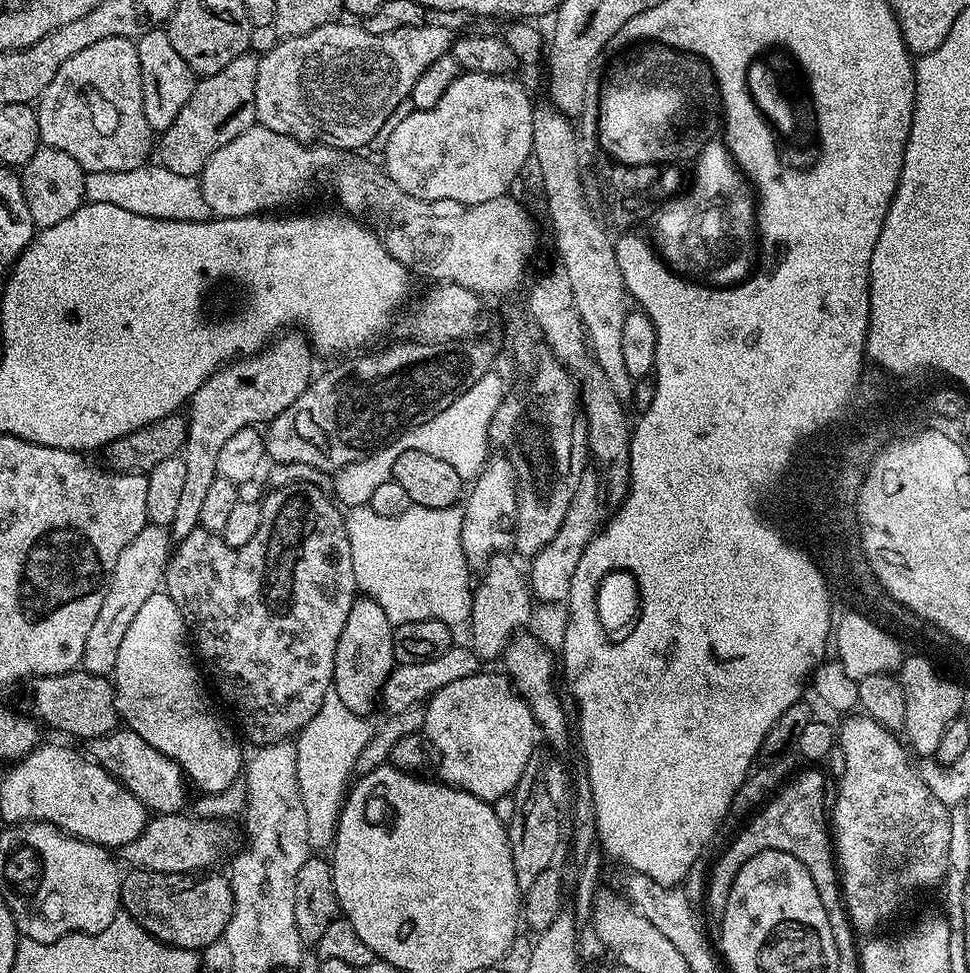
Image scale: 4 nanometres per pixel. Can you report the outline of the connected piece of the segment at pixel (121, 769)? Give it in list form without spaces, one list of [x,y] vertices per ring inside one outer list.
[[[117,730],[109,736],[100,736],[87,745],[87,755],[115,778],[130,794],[143,802],[152,814],[180,812],[188,792],[184,789],[184,772],[166,754],[154,750],[138,733],[131,730]]]

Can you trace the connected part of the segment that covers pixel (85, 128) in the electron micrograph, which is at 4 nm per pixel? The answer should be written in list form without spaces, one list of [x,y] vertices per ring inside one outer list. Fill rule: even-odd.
[[[127,36],[102,38],[94,46],[86,46],[67,62],[62,62],[54,82],[46,86],[35,105],[40,139],[45,145],[56,147],[78,162],[85,173],[98,170],[134,170],[145,163],[154,152],[154,133],[146,122],[142,106],[142,70],[138,66],[138,50]]]

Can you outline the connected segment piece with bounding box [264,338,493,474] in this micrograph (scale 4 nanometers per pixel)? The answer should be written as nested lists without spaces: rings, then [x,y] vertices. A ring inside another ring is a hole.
[[[465,338],[446,344],[392,344],[381,352],[350,361],[337,372],[324,372],[321,376],[319,373],[308,389],[267,425],[264,442],[267,459],[277,460],[280,464],[305,464],[308,468],[335,474],[347,464],[361,460],[365,454],[383,448],[394,434],[422,426],[431,413],[450,406],[454,398],[466,394],[466,390],[493,367],[491,346],[476,339]]]

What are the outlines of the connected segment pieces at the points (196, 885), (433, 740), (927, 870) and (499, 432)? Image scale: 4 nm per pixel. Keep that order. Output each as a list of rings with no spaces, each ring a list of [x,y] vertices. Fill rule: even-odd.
[[[132,868],[123,873],[120,882],[120,906],[155,940],[175,948],[205,950],[223,937],[232,917],[232,886],[227,875],[162,874]]]
[[[481,670],[475,676],[458,678],[450,682],[450,686],[442,686],[442,690],[438,690],[426,702],[422,729],[435,755],[436,752],[440,755],[439,779],[452,788],[489,802],[515,793],[526,766],[534,759],[535,752],[532,751],[538,741],[536,719],[527,700],[513,688],[507,675],[497,672]]]
[[[848,714],[843,717],[844,725],[838,728],[838,756],[844,759],[844,773],[840,776],[840,785],[836,788],[836,801],[830,804],[830,832],[834,837],[834,855],[838,865],[838,875],[840,877],[840,887],[844,897],[846,915],[852,921],[852,927],[857,933],[872,932],[879,924],[887,922],[891,916],[896,916],[904,908],[904,903],[911,896],[916,896],[919,892],[924,892],[927,888],[938,889],[945,883],[947,874],[947,855],[950,849],[951,815],[949,805],[938,802],[934,794],[928,788],[928,781],[922,775],[916,773],[914,765],[908,761],[909,753],[905,745],[900,744],[893,733],[888,732],[878,722],[874,722],[870,717],[863,714]]]
[[[547,358],[540,365],[535,365],[536,373],[532,376],[532,381],[528,384],[528,389],[525,390],[521,396],[512,396],[512,394],[505,395],[504,400],[498,406],[498,410],[494,414],[494,418],[488,427],[488,438],[493,445],[496,444],[501,448],[503,455],[510,461],[518,481],[518,495],[516,497],[516,542],[514,545],[515,551],[520,551],[526,558],[533,558],[547,546],[552,538],[558,534],[560,525],[562,525],[563,518],[566,515],[567,507],[573,501],[574,492],[578,490],[579,479],[582,478],[586,471],[586,465],[590,460],[590,453],[588,451],[588,425],[584,423],[584,413],[580,402],[580,390],[578,381],[567,368],[563,367],[559,360],[555,358]]]

